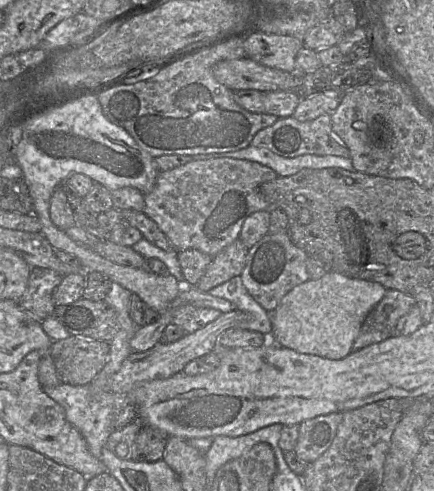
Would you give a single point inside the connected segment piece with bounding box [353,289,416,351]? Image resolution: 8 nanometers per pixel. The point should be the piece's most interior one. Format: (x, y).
(379, 324)

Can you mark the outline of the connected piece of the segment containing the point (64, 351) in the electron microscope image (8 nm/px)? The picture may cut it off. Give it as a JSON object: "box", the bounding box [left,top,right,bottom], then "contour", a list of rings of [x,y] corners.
{"box":[48,335,109,385],"contour":[[[76,335],[52,341],[48,349],[61,383],[71,385],[89,384],[104,367],[109,352],[108,342]]]}

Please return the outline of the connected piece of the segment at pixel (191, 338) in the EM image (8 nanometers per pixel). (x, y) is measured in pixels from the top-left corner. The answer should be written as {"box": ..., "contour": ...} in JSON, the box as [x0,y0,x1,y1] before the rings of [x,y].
{"box":[108,310,249,394],"contour":[[[239,310],[221,313],[214,321],[192,333],[186,333],[176,341],[159,341],[149,350],[141,352],[132,351],[122,363],[120,370],[110,377],[108,381],[109,391],[113,394],[126,394],[140,383],[155,379],[169,378],[176,373],[183,372],[183,368],[187,363],[209,354],[214,349],[217,344],[217,337],[221,332],[235,327],[239,323],[246,322],[249,319],[249,314]]]}

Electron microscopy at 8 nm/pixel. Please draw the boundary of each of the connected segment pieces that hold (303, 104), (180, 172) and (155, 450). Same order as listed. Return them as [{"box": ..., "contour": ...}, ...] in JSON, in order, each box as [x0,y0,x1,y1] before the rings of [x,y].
[{"box":[291,91,344,122],"contour":[[[325,91],[313,93],[302,98],[291,117],[300,122],[306,122],[323,114],[332,114],[339,105],[343,93],[344,92]]]},{"box":[143,157,277,257],"contour":[[[224,157],[192,161],[159,171],[153,189],[144,195],[143,212],[158,225],[177,251],[196,249],[214,257],[239,238],[248,216],[269,210],[259,187],[277,177],[270,167],[249,160]]]},{"box":[131,425,169,462],"contour":[[[145,425],[137,434],[131,453],[131,460],[155,462],[164,455],[169,436],[161,430]]]}]

